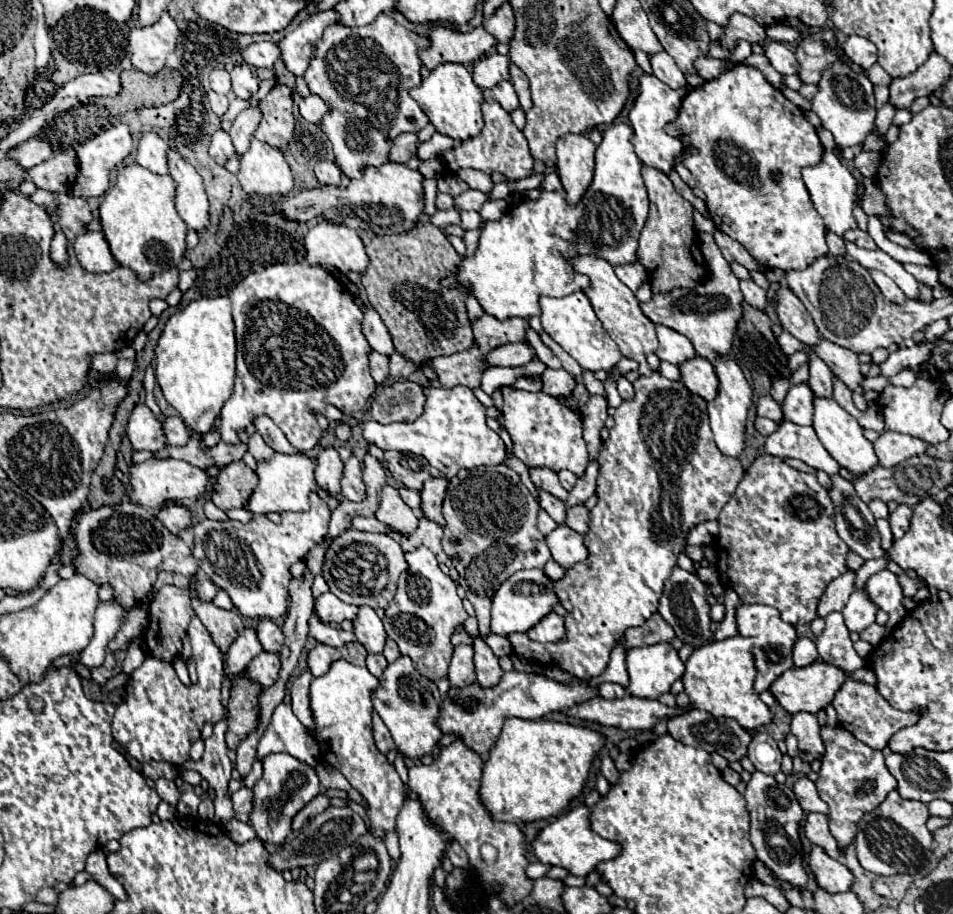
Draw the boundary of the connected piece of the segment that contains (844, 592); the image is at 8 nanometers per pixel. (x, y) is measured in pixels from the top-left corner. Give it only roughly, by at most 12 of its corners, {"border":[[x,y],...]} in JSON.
{"border":[[855,573],[839,575],[827,585],[817,615],[841,611],[855,591]]}

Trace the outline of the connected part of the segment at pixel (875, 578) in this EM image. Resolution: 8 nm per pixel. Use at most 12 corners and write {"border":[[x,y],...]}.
{"border":[[895,573],[871,575],[863,591],[893,625],[907,615]]}

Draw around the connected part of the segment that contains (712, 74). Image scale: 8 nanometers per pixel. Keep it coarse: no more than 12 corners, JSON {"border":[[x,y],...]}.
{"border":[[699,57],[693,67],[705,81],[715,79],[731,63],[719,59]]}

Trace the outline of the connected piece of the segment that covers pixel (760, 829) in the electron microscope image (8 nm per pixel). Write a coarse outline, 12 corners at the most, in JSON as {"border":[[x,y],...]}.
{"border":[[755,771],[745,789],[751,843],[777,879],[803,889],[803,809]]}

